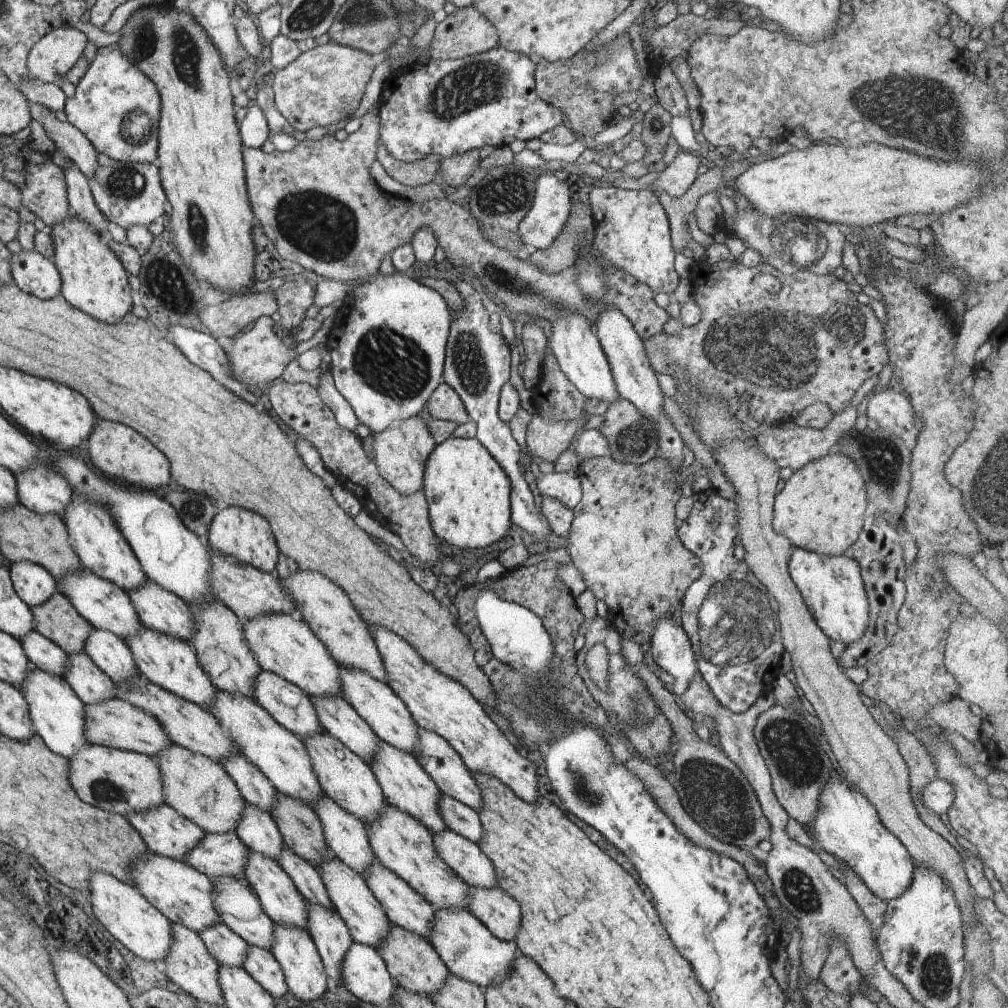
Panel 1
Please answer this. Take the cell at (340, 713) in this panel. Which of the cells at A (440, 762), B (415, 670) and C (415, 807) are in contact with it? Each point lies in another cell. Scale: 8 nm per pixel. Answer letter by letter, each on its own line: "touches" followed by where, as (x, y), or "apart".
A: apart
B: apart
C: touches (375, 752)

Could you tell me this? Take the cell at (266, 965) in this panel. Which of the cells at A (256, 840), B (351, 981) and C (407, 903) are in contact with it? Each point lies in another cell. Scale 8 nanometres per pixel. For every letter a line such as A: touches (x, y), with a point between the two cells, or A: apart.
A: apart
B: apart
C: apart

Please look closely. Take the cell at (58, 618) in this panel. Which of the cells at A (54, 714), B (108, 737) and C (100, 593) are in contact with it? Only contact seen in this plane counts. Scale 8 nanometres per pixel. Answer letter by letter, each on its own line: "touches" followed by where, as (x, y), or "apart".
A: apart
B: apart
C: touches (77, 608)

